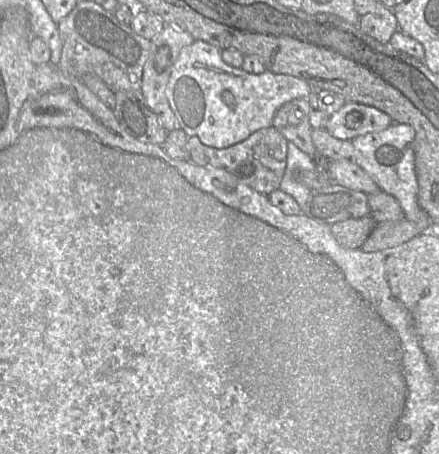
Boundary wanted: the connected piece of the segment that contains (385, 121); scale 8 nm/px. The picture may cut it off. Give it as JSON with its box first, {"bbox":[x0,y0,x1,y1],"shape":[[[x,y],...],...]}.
{"bbox":[326,102,393,138],"shape":[[[345,102],[329,115],[326,130],[335,138],[354,138],[386,129],[393,123],[388,114],[376,107],[356,102]]]}

